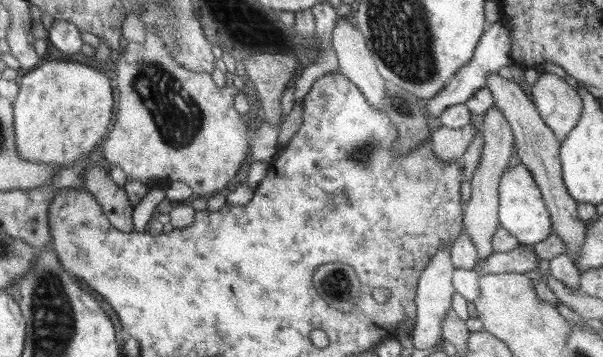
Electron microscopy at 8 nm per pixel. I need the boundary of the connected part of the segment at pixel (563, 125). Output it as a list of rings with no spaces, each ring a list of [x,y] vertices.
[[[546,72],[540,74],[531,87],[531,101],[561,142],[580,118],[583,109],[580,95],[564,78]]]

